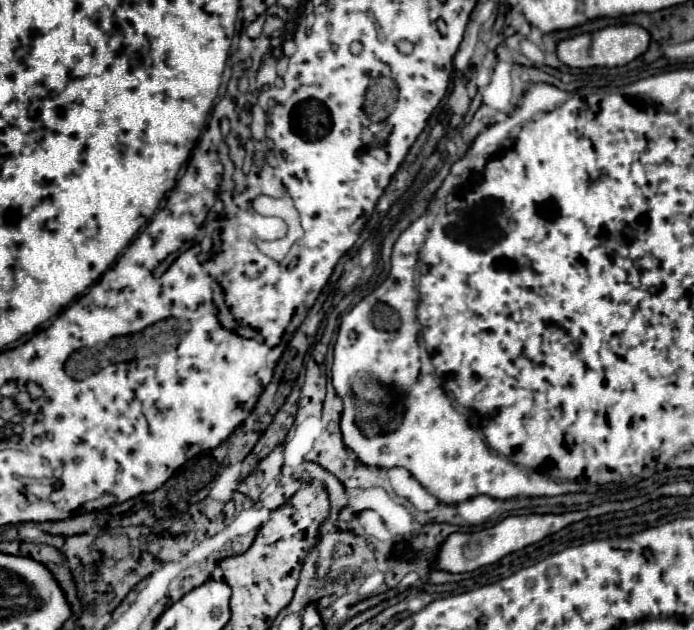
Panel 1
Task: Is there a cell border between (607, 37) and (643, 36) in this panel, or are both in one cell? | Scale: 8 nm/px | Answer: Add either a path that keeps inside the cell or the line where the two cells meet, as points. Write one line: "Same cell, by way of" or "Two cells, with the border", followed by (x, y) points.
Same cell, by way of (626, 30)

